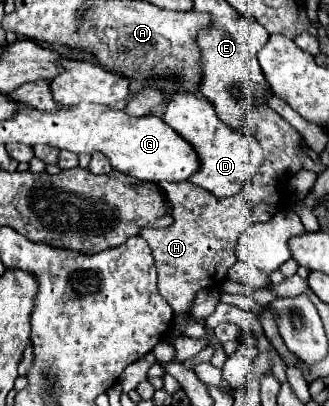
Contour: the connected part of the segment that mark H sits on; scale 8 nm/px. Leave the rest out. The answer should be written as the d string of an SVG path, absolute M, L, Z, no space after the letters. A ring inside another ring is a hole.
M266 106L266 110L254 108L254 112L248 112L242 130L262 146L268 158L264 159L259 173L254 175L248 184L244 184L236 196L216 198L214 194L190 182L160 182L160 190L164 192L166 200L172 202L174 224L164 230L152 230L152 228L140 230L140 236L148 242L156 260L158 290L176 314L190 314L192 302L200 290L214 288L224 282L228 268L236 262L238 236L250 224L266 222L282 210L278 208L282 200L283 205L289 200L281 197L282 192L277 192L277 181L281 177L282 180L286 180L288 176L294 176L296 172L302 170L302 158L300 158L302 136L270 106ZM258 112L266 116L256 118ZM258 120L260 124L264 122L264 128L260 126L260 130L258 130Z

